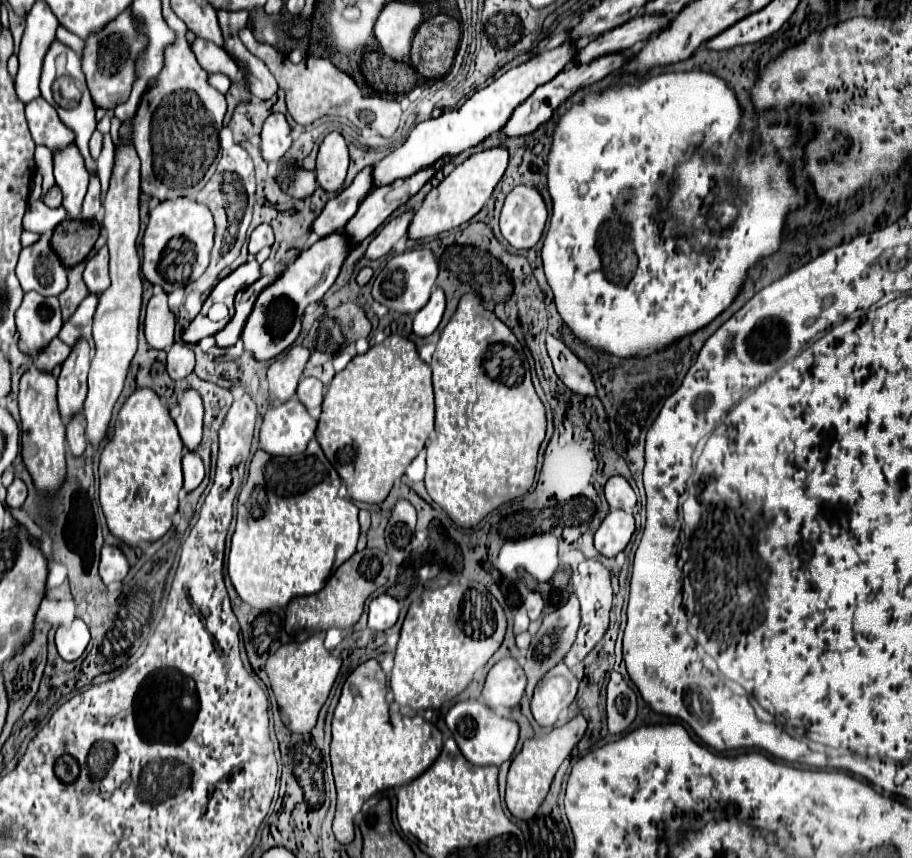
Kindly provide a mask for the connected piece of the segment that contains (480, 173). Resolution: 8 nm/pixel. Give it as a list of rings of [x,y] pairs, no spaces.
[[[495,147],[495,149],[475,153],[465,163],[457,165],[453,169],[453,173],[447,179],[443,179],[425,197],[423,205],[419,207],[419,211],[415,213],[415,217],[411,221],[409,237],[411,239],[423,239],[423,237],[439,235],[439,233],[451,231],[451,229],[459,227],[461,223],[469,221],[471,217],[475,217],[485,207],[485,203],[489,201],[495,185],[503,177],[505,167],[507,167],[507,157],[509,157],[509,153],[507,153],[505,147]]]

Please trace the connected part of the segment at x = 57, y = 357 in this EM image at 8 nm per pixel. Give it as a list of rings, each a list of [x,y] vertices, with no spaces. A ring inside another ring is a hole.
[[[55,337],[55,341],[51,341],[41,353],[37,353],[33,365],[41,371],[51,371],[51,369],[55,369],[55,365],[59,365],[67,359],[69,351],[71,351],[71,347]]]

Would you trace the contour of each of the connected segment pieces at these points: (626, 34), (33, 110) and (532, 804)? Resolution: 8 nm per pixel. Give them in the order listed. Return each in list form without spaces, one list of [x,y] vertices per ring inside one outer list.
[[[639,15],[633,21],[627,21],[625,25],[589,41],[583,49],[577,51],[577,57],[573,59],[573,63],[581,65],[585,61],[593,61],[593,57],[601,57],[601,53],[625,53],[635,45],[639,47],[651,35],[661,31],[667,23],[669,23],[669,17]]]
[[[43,97],[27,103],[25,115],[33,141],[37,145],[63,149],[75,141],[75,133],[57,117],[57,113],[53,113],[53,105],[49,105]]]
[[[577,715],[569,723],[565,723],[565,725],[557,727],[557,729],[553,729],[551,733],[547,733],[545,737],[529,739],[529,741],[523,743],[523,749],[511,761],[509,775],[507,775],[506,780],[504,800],[513,817],[527,821],[537,813],[541,801],[545,799],[545,795],[547,795],[547,791],[551,787],[551,781],[553,781],[559,765],[565,761],[565,757],[571,753],[571,749],[579,743],[585,729],[587,729],[585,717]]]

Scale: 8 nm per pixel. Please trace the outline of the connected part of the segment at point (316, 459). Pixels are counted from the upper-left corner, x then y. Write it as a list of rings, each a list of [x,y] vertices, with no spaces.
[[[317,439],[309,441],[305,453],[297,457],[273,457],[259,449],[249,465],[249,477],[237,501],[237,527],[231,537],[227,573],[239,597],[257,609],[285,607],[293,597],[321,591],[331,573],[345,563],[357,547],[359,509],[337,495],[341,479],[323,455]]]

